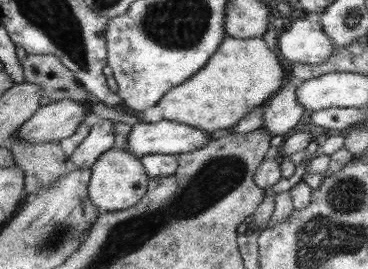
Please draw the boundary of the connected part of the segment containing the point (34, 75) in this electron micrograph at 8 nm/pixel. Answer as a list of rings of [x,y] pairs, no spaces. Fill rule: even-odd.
[[[28,53],[26,57],[21,59],[21,66],[24,72],[24,79],[28,83],[34,83],[41,87],[41,92],[43,96],[50,97],[51,101],[60,101],[64,99],[73,99],[74,101],[79,101],[79,103],[84,103],[88,109],[88,116],[91,120],[97,119],[111,119],[112,122],[123,122],[128,124],[130,127],[137,123],[142,122],[140,116],[136,117],[129,115],[125,112],[118,112],[116,109],[104,105],[101,101],[98,101],[92,94],[84,89],[76,76],[68,67],[66,67],[58,57],[52,54],[34,54]]]

